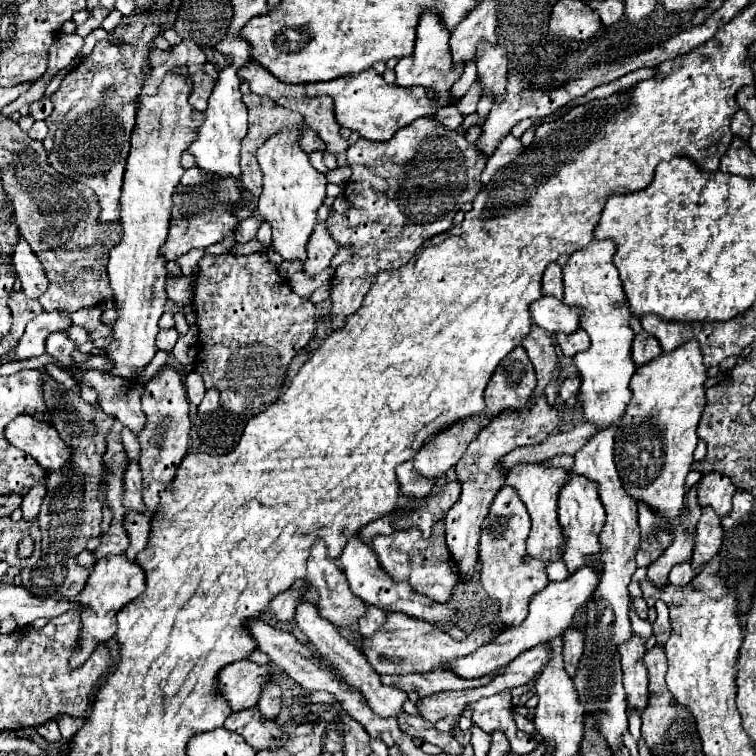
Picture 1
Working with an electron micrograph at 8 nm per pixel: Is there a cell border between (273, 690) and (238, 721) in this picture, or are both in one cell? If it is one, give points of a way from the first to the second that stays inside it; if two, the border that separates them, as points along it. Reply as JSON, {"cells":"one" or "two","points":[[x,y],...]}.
{"cells":"two","points":[[257,707],[261,711],[261,714],[263,715],[264,719],[276,721]]}

